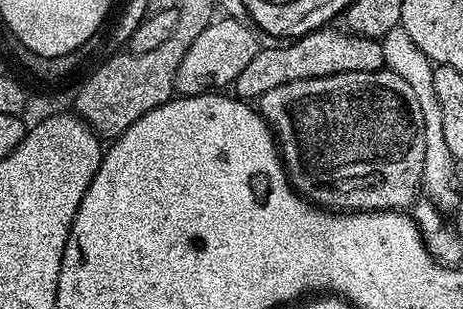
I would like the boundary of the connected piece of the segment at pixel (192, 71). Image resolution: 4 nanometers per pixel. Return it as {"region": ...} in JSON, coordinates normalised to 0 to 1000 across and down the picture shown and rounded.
{"region":[[[471,55],[454,84],[438,91],[421,142],[404,155],[404,181],[395,181],[395,197],[387,207],[387,233],[378,233],[374,285],[384,307],[449,304],[501,282],[516,233],[525,233],[525,220],[533,220],[533,207],[551,194],[559,159],[557,113],[549,87],[523,71],[510,71],[503,58]]]}

